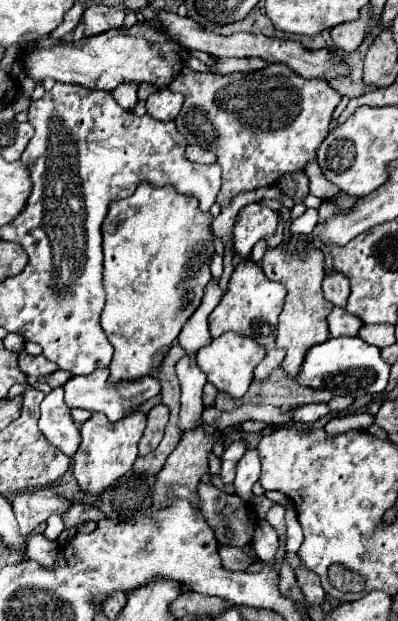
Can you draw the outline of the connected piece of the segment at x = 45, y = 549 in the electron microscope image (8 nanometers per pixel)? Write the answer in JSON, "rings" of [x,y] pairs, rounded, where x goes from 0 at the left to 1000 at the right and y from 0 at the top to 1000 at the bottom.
{"rings":[[[73,862],[68,865],[68,897],[93,903],[103,913],[133,916],[143,890],[148,890],[148,878],[113,868],[108,862]]]}

